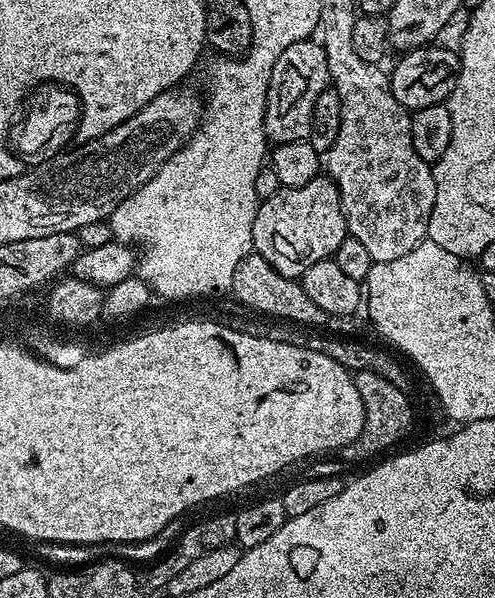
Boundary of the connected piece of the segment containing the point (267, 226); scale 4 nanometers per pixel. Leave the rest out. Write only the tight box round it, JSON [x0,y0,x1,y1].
[252,174,348,278]

